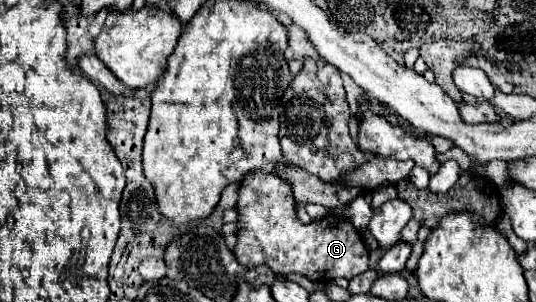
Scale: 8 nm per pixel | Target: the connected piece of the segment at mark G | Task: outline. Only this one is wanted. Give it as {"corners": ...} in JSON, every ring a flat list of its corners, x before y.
{"corners":[[246,172,238,186,238,232,234,256,240,264,248,268,266,264,274,272,296,272,316,282,328,282,338,276,350,280,368,270,370,254,348,218,326,216,322,220,302,224,296,216,296,200,290,184,276,174]]}

